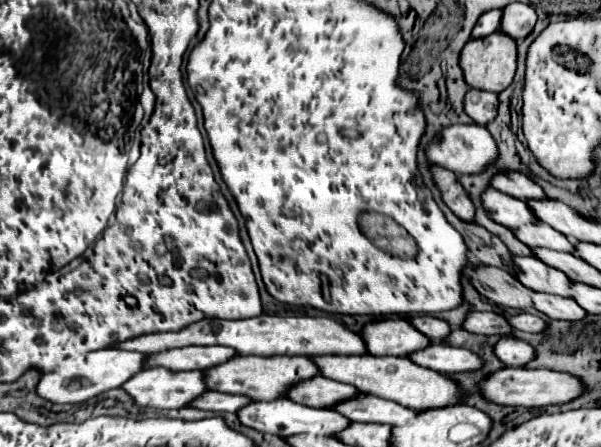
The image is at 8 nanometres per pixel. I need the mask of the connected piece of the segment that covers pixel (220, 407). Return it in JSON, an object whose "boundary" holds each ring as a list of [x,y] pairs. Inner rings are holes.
{"boundary":[[[205,392],[201,398],[193,400],[191,406],[201,410],[213,410],[213,412],[237,412],[241,406],[247,406],[251,398],[239,396],[239,394],[225,394],[225,392]]]}

